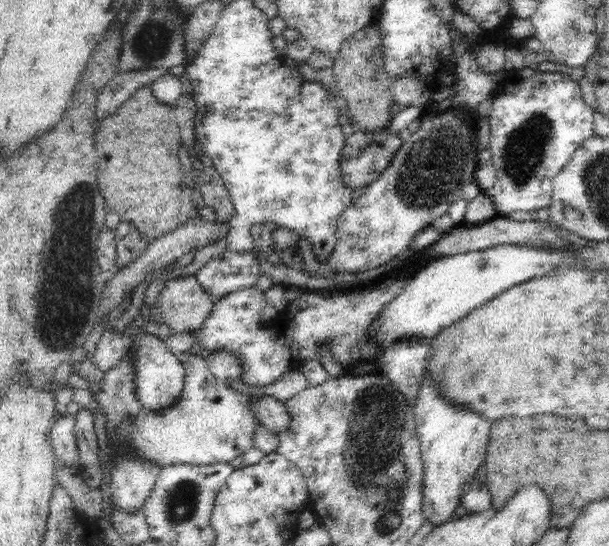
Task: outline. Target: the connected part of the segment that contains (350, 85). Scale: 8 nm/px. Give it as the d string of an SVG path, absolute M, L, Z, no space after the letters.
M368 25L356 31L344 44L334 59L333 77L339 97L345 99L346 112L351 121L366 133L379 133L388 129L394 117L395 103L391 98L390 76L386 73L383 60L383 42L377 25Z

